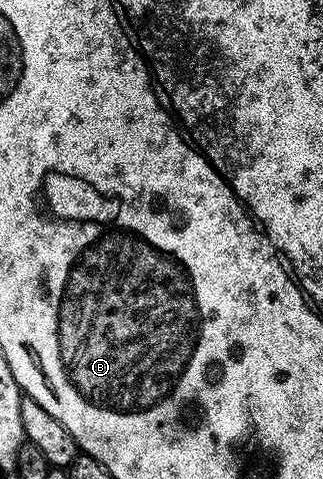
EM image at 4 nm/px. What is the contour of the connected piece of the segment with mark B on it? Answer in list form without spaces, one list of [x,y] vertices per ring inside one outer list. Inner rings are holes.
[[[104,222],[100,230],[92,230],[88,238],[84,238],[84,246],[76,250],[76,258],[68,262],[68,274],[64,274],[64,282],[60,282],[60,298],[56,298],[56,358],[60,358],[60,370],[64,370],[64,382],[88,402],[88,406],[96,406],[96,410],[104,410],[104,414],[120,414],[120,418],[132,418],[132,414],[152,414],[152,410],[160,410],[164,402],[172,402],[172,394],[180,390],[180,382],[184,382],[184,374],[188,374],[188,366],[192,366],[192,358],[196,358],[196,350],[200,350],[200,338],[204,338],[204,306],[200,306],[200,294],[196,294],[196,278],[192,278],[192,270],[188,270],[188,262],[180,258],[180,254],[172,254],[172,250],[164,250],[164,246],[156,246],[148,234],[140,234],[140,230],[132,230],[132,226],[120,226],[120,222]]]

